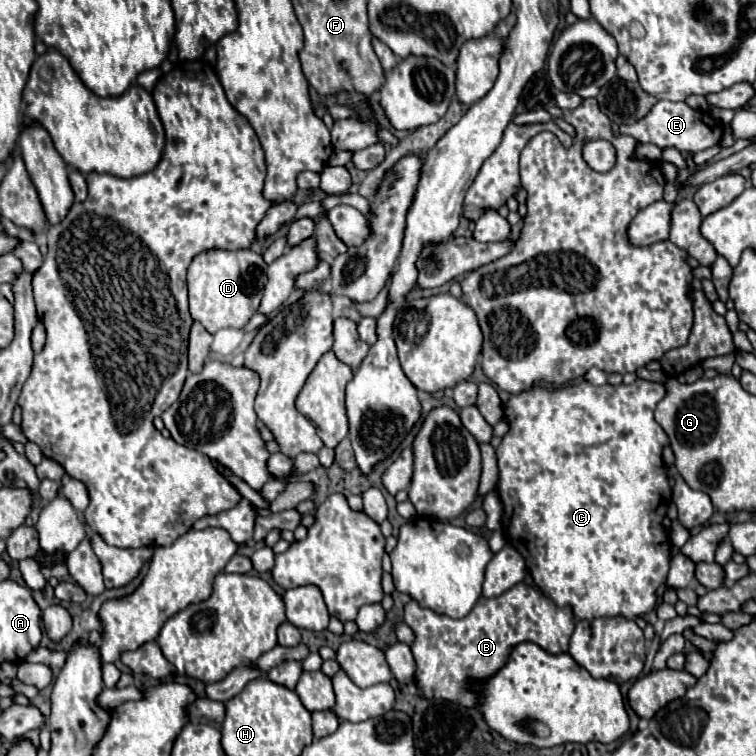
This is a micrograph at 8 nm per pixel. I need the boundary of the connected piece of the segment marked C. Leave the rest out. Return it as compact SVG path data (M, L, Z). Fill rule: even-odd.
M637 379L631 385L601 385L595 387L589 381L581 381L577 385L567 385L561 389L545 389L533 385L527 391L511 395L503 401L503 417L509 423L509 431L503 435L501 445L497 447L497 467L499 467L499 481L497 481L497 495L503 503L503 535L509 545L513 545L525 559L527 571L531 573L539 591L553 601L555 605L569 605L573 611L575 621L585 621L593 617L625 617L635 619L647 615L657 605L657 589L665 585L665 577L669 571L671 561L671 539L667 529L663 527L663 519L667 517L667 505L671 503L671 487L667 481L667 467L663 463L663 447L669 445L669 437L661 425L657 425L653 413L657 401L665 397L665 385L653 383L645 379Z

